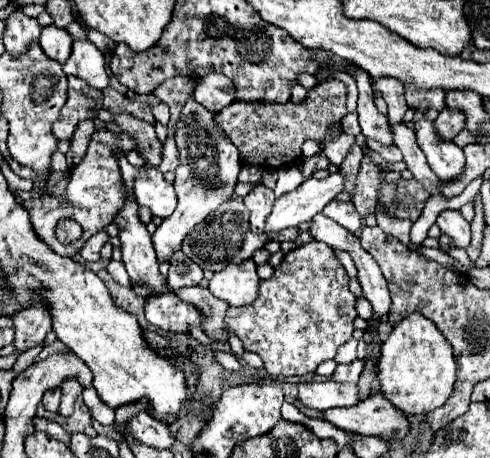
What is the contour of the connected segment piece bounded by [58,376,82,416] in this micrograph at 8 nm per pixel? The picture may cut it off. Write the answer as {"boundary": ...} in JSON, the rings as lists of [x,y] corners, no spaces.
{"boundary":[[[70,376],[70,378],[66,378],[62,382],[60,388],[62,388],[62,404],[60,404],[60,410],[58,412],[62,416],[68,416],[74,410],[74,400],[82,392],[82,386],[76,382],[76,376]]]}

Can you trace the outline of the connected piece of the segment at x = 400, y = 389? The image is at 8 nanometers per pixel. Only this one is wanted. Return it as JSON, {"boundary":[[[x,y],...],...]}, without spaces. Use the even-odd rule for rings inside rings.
{"boundary":[[[414,312],[396,324],[388,340],[382,344],[378,380],[384,398],[404,414],[428,414],[440,408],[454,390],[456,362],[452,346],[432,320],[424,318],[420,312]]]}

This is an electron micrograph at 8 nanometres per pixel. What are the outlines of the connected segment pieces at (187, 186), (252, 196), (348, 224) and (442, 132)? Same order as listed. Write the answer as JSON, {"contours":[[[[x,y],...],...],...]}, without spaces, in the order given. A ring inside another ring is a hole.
{"contours":[[[[190,98],[176,122],[176,146],[180,164],[176,168],[174,188],[178,194],[178,206],[172,216],[164,218],[162,224],[156,228],[152,242],[158,254],[158,260],[170,260],[170,256],[180,250],[184,236],[202,220],[206,220],[220,204],[232,198],[234,186],[238,182],[238,172],[242,168],[240,152],[226,136],[226,132],[214,122],[214,112],[198,104]]],[[[256,184],[252,188],[252,192],[248,196],[244,196],[244,204],[250,210],[250,228],[252,232],[260,234],[264,228],[264,220],[268,216],[268,212],[272,210],[270,202],[270,188],[266,188],[264,184]]],[[[332,200],[330,204],[326,204],[326,208],[322,210],[324,214],[328,214],[330,218],[334,218],[340,226],[344,226],[348,232],[356,232],[362,228],[362,220],[360,220],[360,214],[356,212],[354,204],[352,202],[338,202],[338,200]]],[[[442,110],[438,114],[438,118],[434,120],[434,128],[436,128],[436,134],[442,138],[442,140],[452,140],[458,132],[460,132],[460,122],[464,122],[464,118],[460,116],[460,112],[456,110]]]]}

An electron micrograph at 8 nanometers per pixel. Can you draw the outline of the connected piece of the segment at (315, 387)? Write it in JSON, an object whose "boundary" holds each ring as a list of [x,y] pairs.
{"boundary":[[[334,380],[326,382],[302,382],[298,384],[298,400],[306,408],[328,410],[334,406],[352,406],[358,404],[358,386],[356,384],[336,384]]]}

